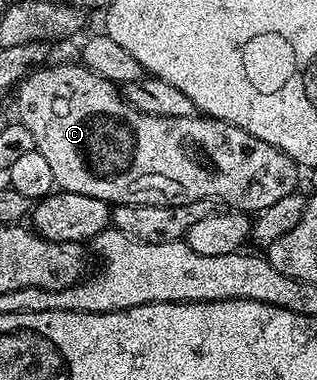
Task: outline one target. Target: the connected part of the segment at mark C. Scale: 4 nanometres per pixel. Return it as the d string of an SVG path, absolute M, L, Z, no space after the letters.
M83 64L77 66L52 66L45 65L33 74L28 75L20 83L16 94L16 110L18 120L26 128L30 128L30 136L34 136L38 152L42 152L42 157L50 164L50 169L54 171L54 180L57 187L66 192L82 192L82 196L98 196L98 200L107 202L112 206L121 206L122 204L162 204L163 206L177 206L187 202L197 202L203 198L210 198L217 203L225 202L225 207L233 210L243 210L245 212L259 212L270 208L270 204L275 204L282 200L282 196L290 196L297 193L298 186L296 181L299 180L301 171L298 169L296 162L286 152L274 148L274 144L266 144L266 140L258 140L258 136L250 136L237 126L231 126L228 122L223 122L217 118L207 116L197 116L195 118L167 118L166 116L152 116L138 112L124 100L124 95L118 89L117 83L106 80L98 76L95 72L88 69Z

